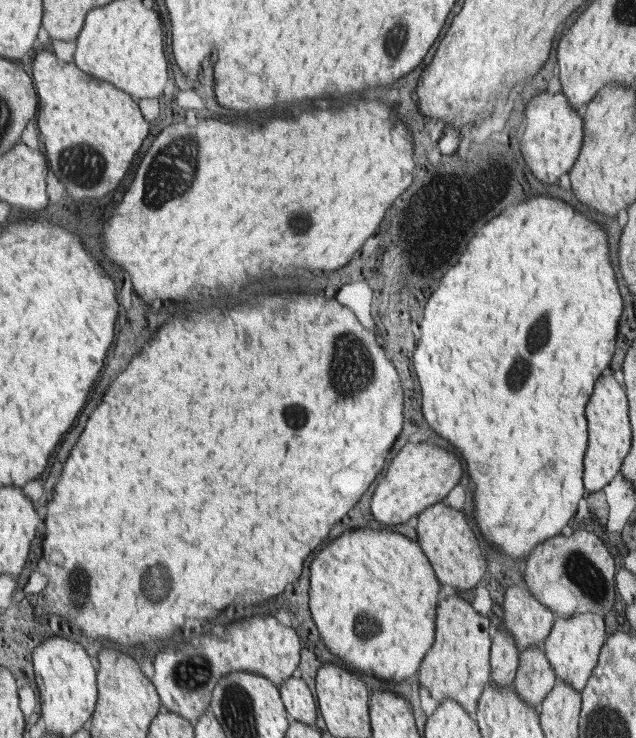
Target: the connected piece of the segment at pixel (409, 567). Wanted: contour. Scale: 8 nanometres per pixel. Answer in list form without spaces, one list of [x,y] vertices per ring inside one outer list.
[[[354,528],[354,530],[346,530],[342,532],[342,536],[334,538],[326,548],[322,548],[316,558],[310,564],[310,588],[312,588],[312,596],[310,596],[310,614],[320,633],[321,640],[331,653],[342,658],[346,665],[352,666],[353,670],[360,670],[361,674],[374,675],[382,681],[401,682],[406,680],[414,673],[419,671],[424,657],[427,656],[428,650],[435,644],[435,620],[436,620],[436,604],[438,604],[438,594],[440,594],[440,584],[431,562],[428,561],[427,554],[420,547],[418,541],[414,542],[401,534],[387,529],[372,530],[372,528]]]

